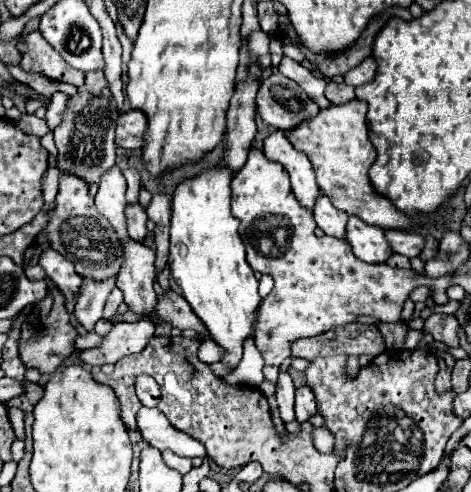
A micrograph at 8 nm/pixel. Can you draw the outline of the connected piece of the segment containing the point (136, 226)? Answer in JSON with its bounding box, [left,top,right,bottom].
[126,204,148,242]

